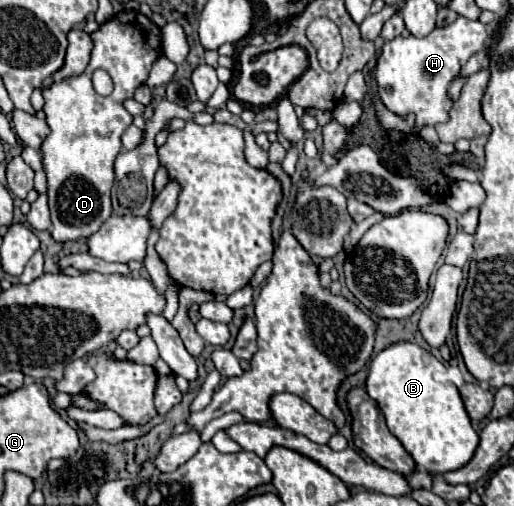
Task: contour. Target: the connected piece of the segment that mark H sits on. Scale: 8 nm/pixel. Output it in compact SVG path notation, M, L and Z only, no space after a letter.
M459 16L453 24L435 28L425 38L399 36L385 42L375 66L375 80L383 104L397 116L407 116L413 112L419 126L435 126L439 122L447 122L447 110L453 106L447 96L447 88L461 70L461 66L467 62L467 58L483 48L485 38L485 24Z

